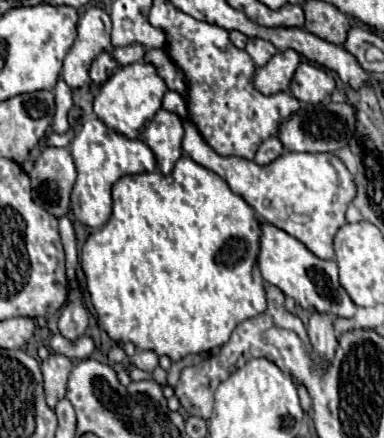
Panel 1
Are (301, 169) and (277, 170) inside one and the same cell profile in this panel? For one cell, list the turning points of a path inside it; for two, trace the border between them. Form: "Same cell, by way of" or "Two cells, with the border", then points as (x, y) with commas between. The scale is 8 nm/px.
Same cell, by way of (289, 168)

